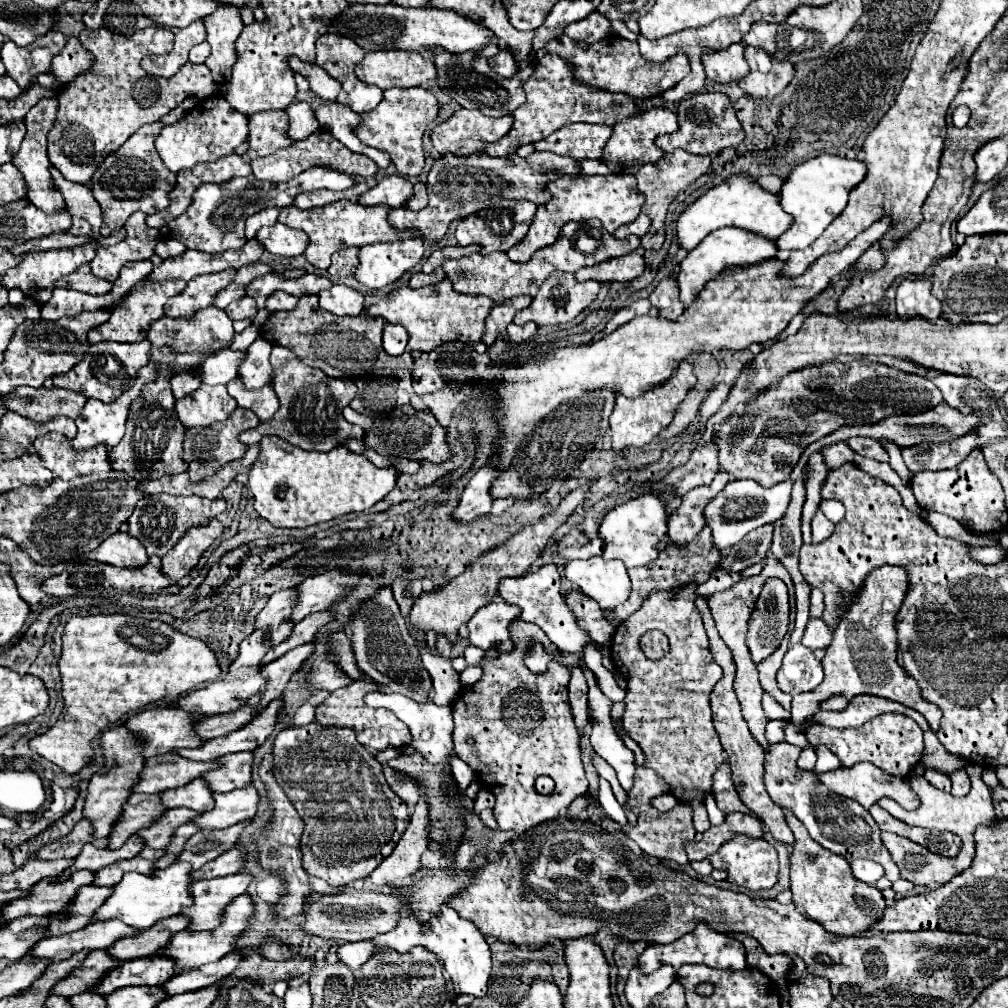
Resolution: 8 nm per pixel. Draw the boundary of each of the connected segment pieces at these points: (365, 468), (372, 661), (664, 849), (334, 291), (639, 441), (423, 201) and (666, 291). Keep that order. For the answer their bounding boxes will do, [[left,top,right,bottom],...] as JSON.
[[248,436,396,528],[352,588,432,702],[620,804,702,866],[318,284,364,316],[610,382,688,450],[406,182,428,210],[650,276,684,320]]

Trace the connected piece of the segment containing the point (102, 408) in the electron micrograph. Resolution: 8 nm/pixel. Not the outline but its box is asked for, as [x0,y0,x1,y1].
[72,364,156,450]

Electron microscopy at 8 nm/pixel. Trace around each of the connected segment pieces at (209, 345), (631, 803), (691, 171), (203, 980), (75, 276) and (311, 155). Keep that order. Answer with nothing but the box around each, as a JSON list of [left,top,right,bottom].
[[148,306,234,356],[626,766,672,808],[636,150,710,250],[162,952,242,996],[56,264,112,294],[250,128,378,182]]

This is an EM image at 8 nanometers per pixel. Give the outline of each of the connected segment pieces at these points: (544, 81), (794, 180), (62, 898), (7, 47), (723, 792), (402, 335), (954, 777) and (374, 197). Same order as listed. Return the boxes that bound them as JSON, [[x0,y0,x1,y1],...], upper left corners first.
[[484,54,642,156],[776,154,866,250],[4,870,96,922],[2,30,66,90],[713,762,750,814],[382,324,408,356],[948,768,970,796],[360,174,412,208]]

